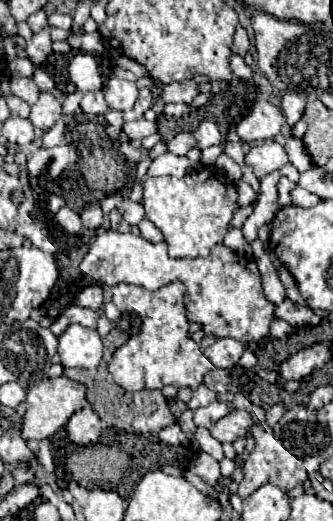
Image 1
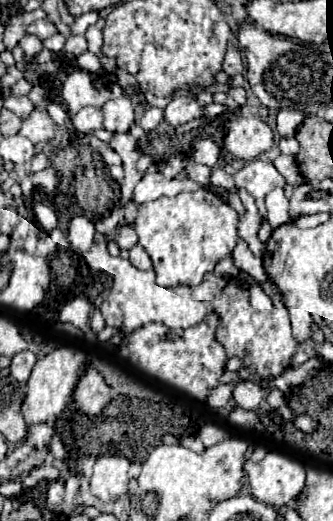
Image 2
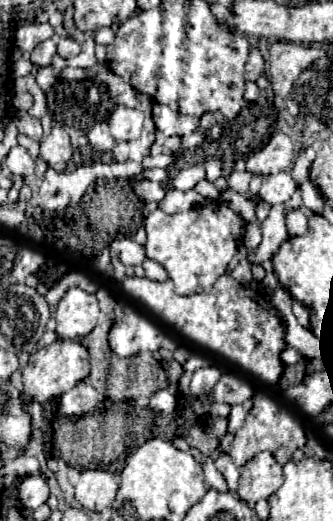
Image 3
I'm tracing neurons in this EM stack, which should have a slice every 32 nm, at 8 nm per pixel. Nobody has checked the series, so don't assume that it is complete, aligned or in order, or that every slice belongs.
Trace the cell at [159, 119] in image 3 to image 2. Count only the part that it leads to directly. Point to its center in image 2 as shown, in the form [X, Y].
[182, 111]

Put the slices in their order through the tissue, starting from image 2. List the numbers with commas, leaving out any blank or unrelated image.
2, 1, 3

